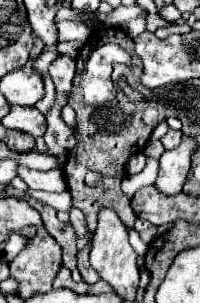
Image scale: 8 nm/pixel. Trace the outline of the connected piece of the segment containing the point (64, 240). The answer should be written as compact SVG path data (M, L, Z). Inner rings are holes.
M26 194L26 202L40 212L42 222L46 231L59 243L62 248L62 265L70 270L76 268L77 265L77 245L76 236L74 236L74 228L71 224L64 224L56 218L56 210L34 200L32 196Z

